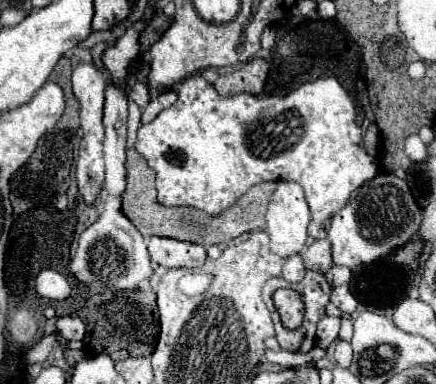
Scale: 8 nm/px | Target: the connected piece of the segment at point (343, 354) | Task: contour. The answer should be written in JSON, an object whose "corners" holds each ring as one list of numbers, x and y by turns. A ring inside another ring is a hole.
{"corners":[[337,340,335,342,335,360,337,360,337,364,341,366,341,368,347,368,349,366,349,362,351,362,351,346,349,346,349,342,345,342,345,340]]}

